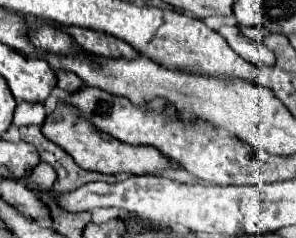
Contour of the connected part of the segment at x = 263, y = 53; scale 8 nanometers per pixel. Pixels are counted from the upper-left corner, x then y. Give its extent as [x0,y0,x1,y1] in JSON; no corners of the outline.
[219,27,275,67]

